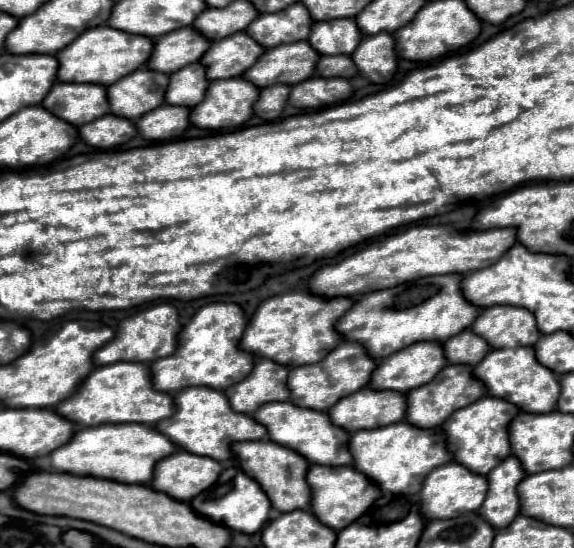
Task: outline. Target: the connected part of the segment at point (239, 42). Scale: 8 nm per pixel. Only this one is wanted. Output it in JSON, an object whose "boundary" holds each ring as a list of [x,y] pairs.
{"boundary":[[[238,32],[230,38],[212,42],[200,62],[206,66],[206,76],[210,80],[226,80],[242,76],[264,52],[266,48],[260,46],[250,34]]]}

